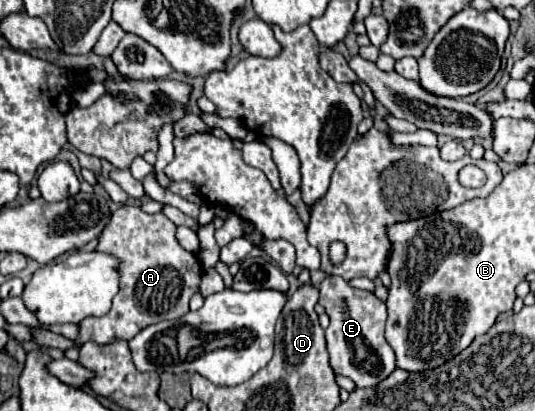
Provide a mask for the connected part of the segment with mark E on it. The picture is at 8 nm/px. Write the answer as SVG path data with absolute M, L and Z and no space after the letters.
M327 276L319 286L319 304L331 318L327 336L329 362L335 374L351 378L359 388L375 388L397 368L393 348L383 338L383 328L387 320L385 302L381 302L373 292L351 288L341 276Z

